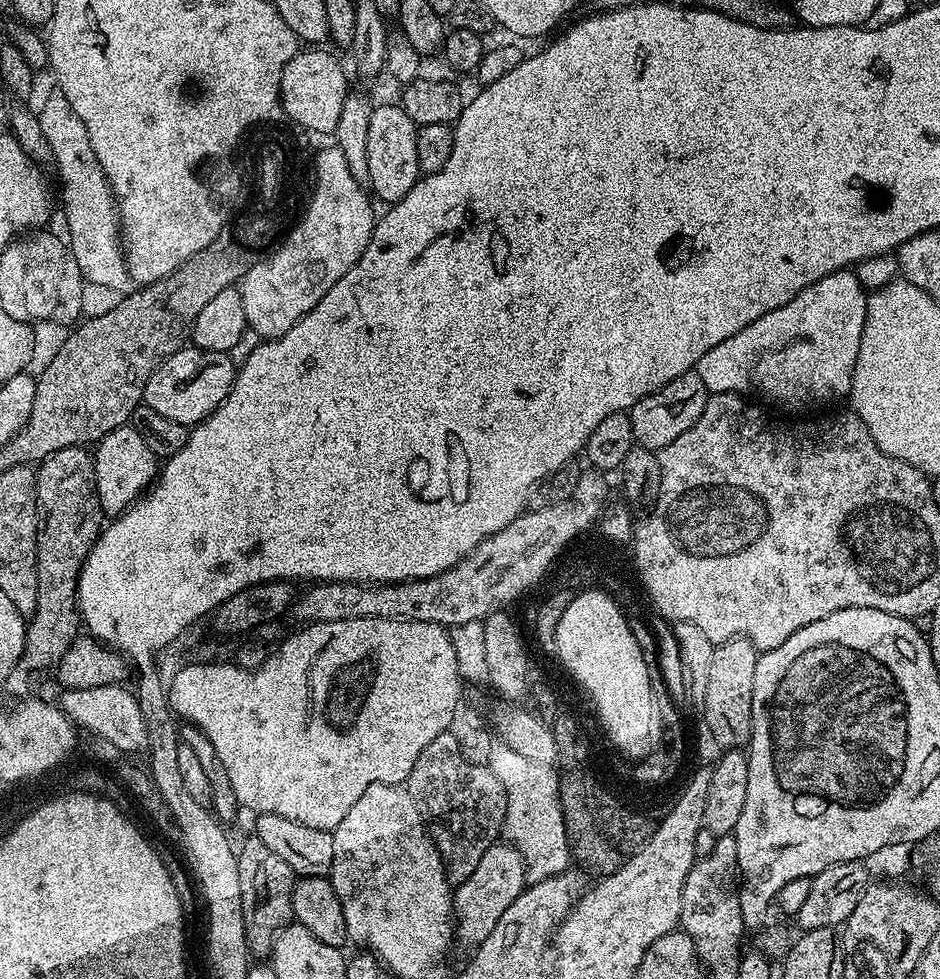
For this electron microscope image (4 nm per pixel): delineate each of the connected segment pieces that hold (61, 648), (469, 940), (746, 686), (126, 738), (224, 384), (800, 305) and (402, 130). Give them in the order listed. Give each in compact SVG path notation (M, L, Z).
M87 447L58 449L40 461L36 474L36 608L25 627L24 648L18 662L2 682L2 688L11 699L29 699L37 695L42 678L49 676L54 662L64 656L66 650L79 637L81 618L76 602L77 582L88 551L102 531L102 509L96 489L96 461Z
M497 842L482 854L474 874L466 878L466 882L455 885L454 888L454 936L474 950L494 930L498 918L510 907L510 902L518 898L526 887L526 869L520 851L511 842Z
M736 636L714 647L714 659L710 662L710 679L706 686L706 698L702 705L702 724L708 727L714 743L720 750L740 750L752 737L752 699L754 698L754 666L758 650L742 636Z
M123 683L94 686L93 688L64 688L58 707L65 716L81 729L101 736L120 752L132 752L136 744L147 745L147 730L142 709L135 691Z
M184 346L166 358L146 382L143 403L149 404L162 418L174 418L174 422L195 426L210 415L226 398L236 381L237 365L227 352L202 350L195 346Z
M855 271L831 272L826 278L806 286L786 306L762 314L750 326L738 330L726 342L718 342L696 363L695 371L702 378L709 394L714 392L757 392L780 404L828 404L852 391L854 366L858 362L858 346L862 342L862 326L866 322L869 293L858 282Z
M396 102L384 104L381 108L380 105L373 107L370 114L370 139L366 142L366 158L370 166L368 184L374 196L376 191L375 199L385 200L385 205L397 204L422 174L418 166L417 127Z

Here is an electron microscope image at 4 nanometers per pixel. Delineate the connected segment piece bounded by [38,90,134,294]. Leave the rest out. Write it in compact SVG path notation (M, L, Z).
M52 90L41 102L38 115L42 135L46 137L46 142L50 142L51 163L56 164L56 172L60 175L58 200L64 203L64 212L68 215L67 239L78 262L78 270L89 285L97 284L117 294L127 293L134 281L124 260L120 214L116 210L116 199L112 196L108 175L94 154L94 146L90 146L90 134L82 118L74 114L74 106L66 102L66 94L58 90Z

